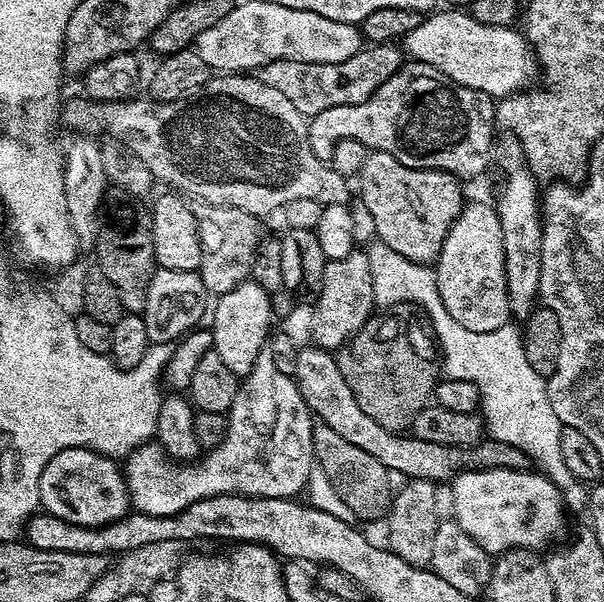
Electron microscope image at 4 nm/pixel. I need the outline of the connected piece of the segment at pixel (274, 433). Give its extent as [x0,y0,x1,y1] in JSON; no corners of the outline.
[122,347,314,515]

